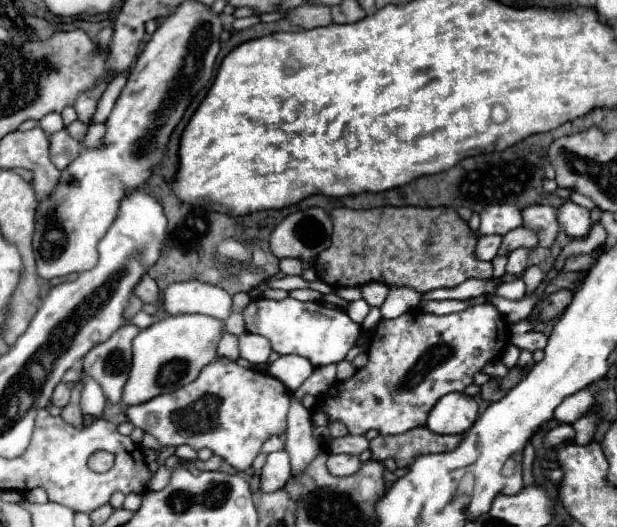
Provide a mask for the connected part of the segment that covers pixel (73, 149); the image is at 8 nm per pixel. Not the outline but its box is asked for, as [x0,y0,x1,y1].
[49,129,81,169]

